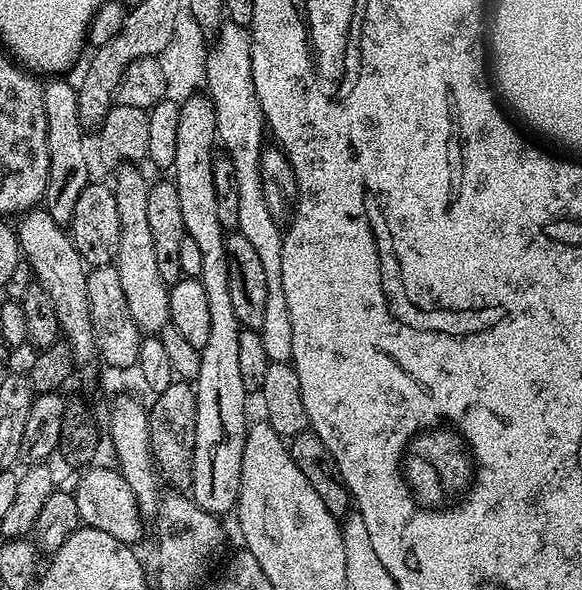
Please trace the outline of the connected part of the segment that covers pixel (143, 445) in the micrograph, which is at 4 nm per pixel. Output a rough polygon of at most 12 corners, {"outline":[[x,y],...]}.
{"outline":[[117,395],[106,433],[140,515],[157,515],[149,409]]}

